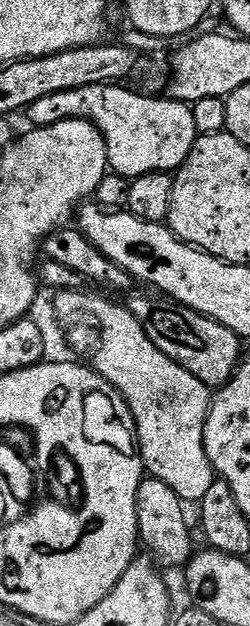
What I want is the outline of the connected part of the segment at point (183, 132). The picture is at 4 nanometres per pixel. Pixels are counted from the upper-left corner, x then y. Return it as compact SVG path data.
M121 84L76 87L72 91L56 91L56 95L44 95L28 106L30 125L48 127L52 123L78 117L81 121L93 121L106 140L110 160L109 168L121 177L133 179L145 173L177 171L198 140L192 108L185 101L162 97L141 97L129 93Z

